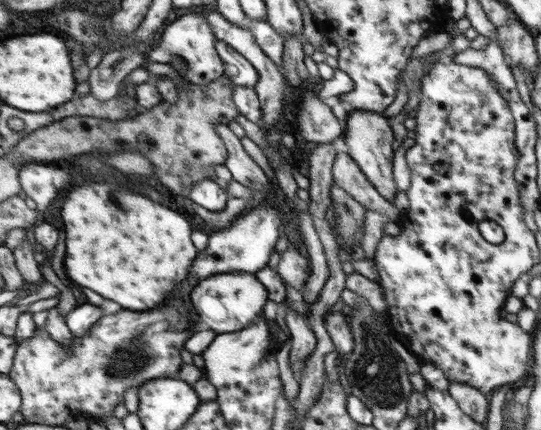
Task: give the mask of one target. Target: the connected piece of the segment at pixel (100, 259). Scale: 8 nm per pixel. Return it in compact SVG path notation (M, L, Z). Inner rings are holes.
M93 182L67 192L63 210L63 222L67 226L67 276L85 288L99 292L101 296L119 302L129 310L151 310L159 306L169 292L187 276L195 248L189 240L191 228L183 216L175 210L165 208L151 198L129 192L117 182Z

